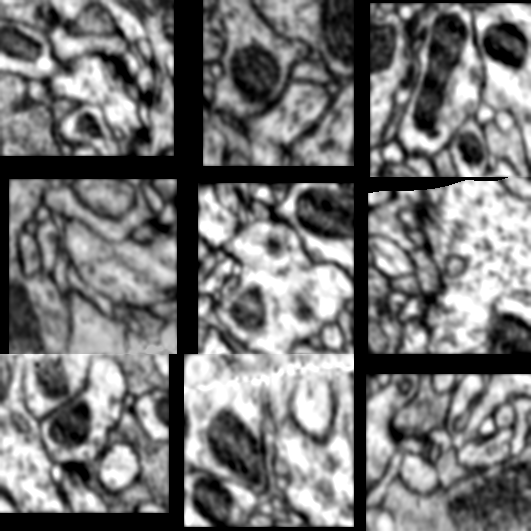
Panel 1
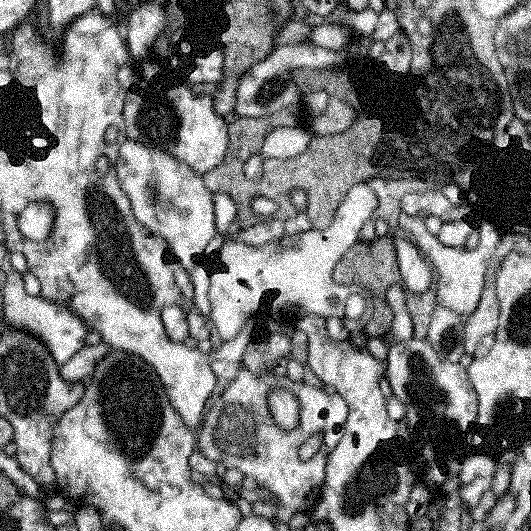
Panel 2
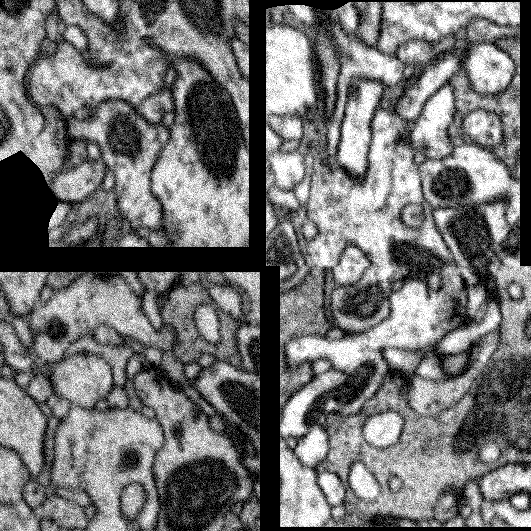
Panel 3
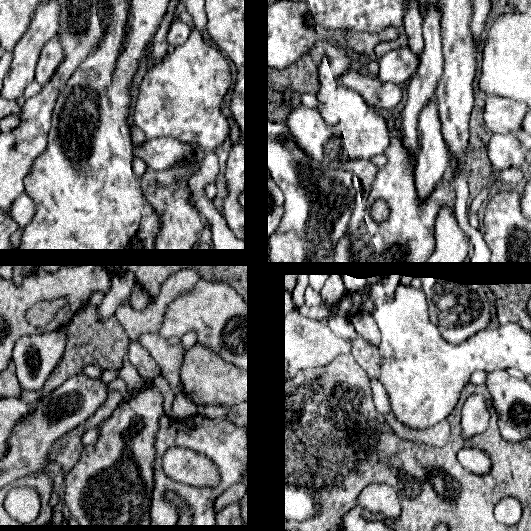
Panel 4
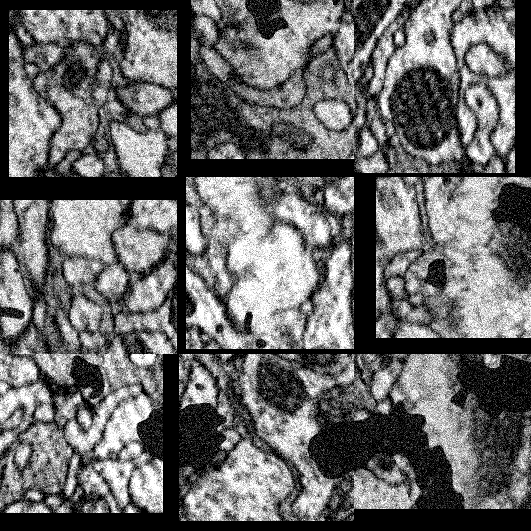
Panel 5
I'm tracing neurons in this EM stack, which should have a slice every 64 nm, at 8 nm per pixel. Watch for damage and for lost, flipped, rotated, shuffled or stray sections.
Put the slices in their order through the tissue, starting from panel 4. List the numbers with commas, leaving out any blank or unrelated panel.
4, 5, 3, 1, 2

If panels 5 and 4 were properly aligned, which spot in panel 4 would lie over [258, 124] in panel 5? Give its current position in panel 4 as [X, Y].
[409, 464]

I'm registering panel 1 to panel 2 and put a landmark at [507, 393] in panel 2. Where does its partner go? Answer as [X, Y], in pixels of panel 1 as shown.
[515, 59]

